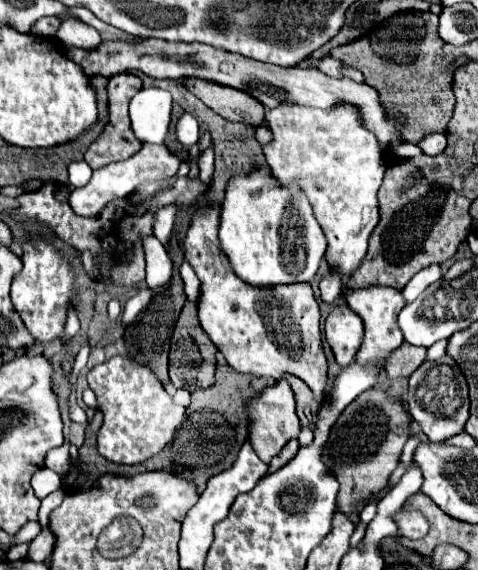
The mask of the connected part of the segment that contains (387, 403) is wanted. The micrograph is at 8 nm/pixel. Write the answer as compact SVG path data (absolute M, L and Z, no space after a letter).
M383 387L363 391L351 405L345 407L341 417L331 429L329 445L323 453L325 465L335 473L341 483L337 505L353 525L359 525L359 517L353 513L353 505L361 509L361 499L377 493L385 487L389 475L399 463L403 445L411 437L411 417L399 399L393 399Z

